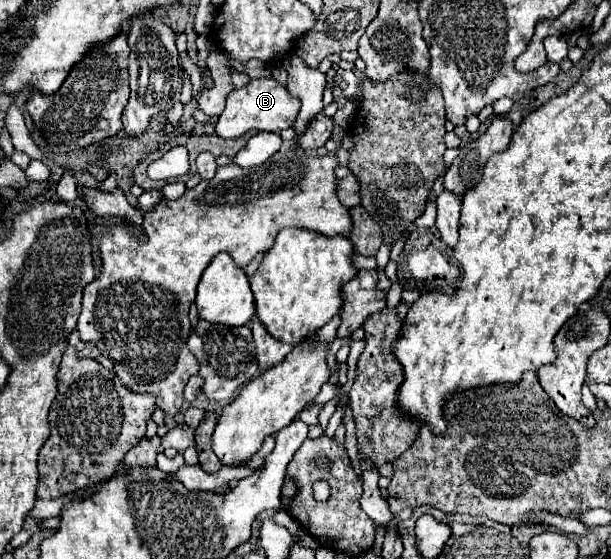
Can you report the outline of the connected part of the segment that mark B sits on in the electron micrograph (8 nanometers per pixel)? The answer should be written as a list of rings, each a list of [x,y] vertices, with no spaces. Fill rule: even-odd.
[[[250,78],[244,88],[232,90],[226,108],[216,122],[216,134],[220,138],[240,138],[248,130],[264,130],[264,132],[282,132],[284,128],[292,128],[300,110],[300,98],[292,96],[284,84],[274,78]]]

